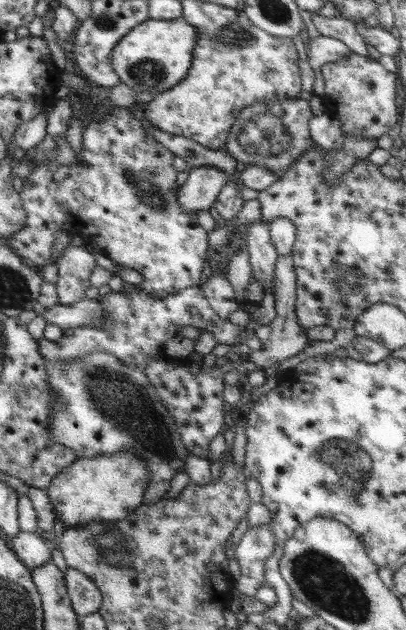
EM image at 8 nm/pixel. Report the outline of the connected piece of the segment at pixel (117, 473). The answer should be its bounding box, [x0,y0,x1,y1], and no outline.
[48,453,151,529]

